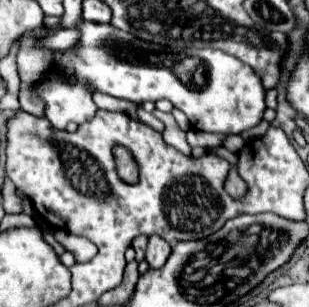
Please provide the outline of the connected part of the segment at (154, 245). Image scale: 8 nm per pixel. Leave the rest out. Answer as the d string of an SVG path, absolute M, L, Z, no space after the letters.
M152 235L148 241L148 249L146 249L146 259L148 259L150 267L152 269L162 267L164 261L168 259L168 255L170 255L170 245L162 237Z

